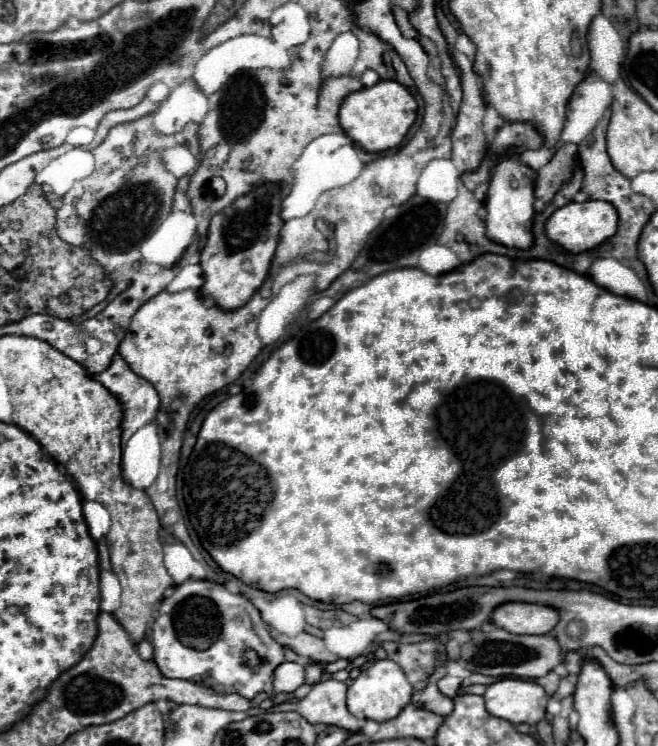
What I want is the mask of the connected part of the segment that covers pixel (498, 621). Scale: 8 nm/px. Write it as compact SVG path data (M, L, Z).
M506 602L492 612L492 622L512 634L548 634L558 624L558 612L540 604Z

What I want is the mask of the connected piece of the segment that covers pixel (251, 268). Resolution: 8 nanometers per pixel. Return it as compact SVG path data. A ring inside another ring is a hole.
M264 182L212 216L208 242L200 260L204 270L204 286L200 288L200 294L204 298L214 298L224 310L236 310L262 286L280 242L280 226L284 226L284 220L280 218L282 200L284 186L278 182Z

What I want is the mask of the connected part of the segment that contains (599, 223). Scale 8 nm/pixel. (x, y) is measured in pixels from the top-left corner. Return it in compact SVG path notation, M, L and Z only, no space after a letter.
M588 200L582 204L570 202L564 208L556 210L546 222L548 238L574 254L580 254L580 252L600 246L604 240L612 238L616 234L616 230L618 230L616 208L608 206L608 202L596 202L596 200Z

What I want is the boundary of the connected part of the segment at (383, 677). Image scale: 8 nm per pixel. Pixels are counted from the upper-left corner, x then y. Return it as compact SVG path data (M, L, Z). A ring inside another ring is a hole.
M376 660L368 670L360 672L360 676L350 684L348 688L348 710L356 718L376 720L376 722L388 722L404 710L412 700L412 686L406 680L406 674L400 670L400 666L392 660Z

